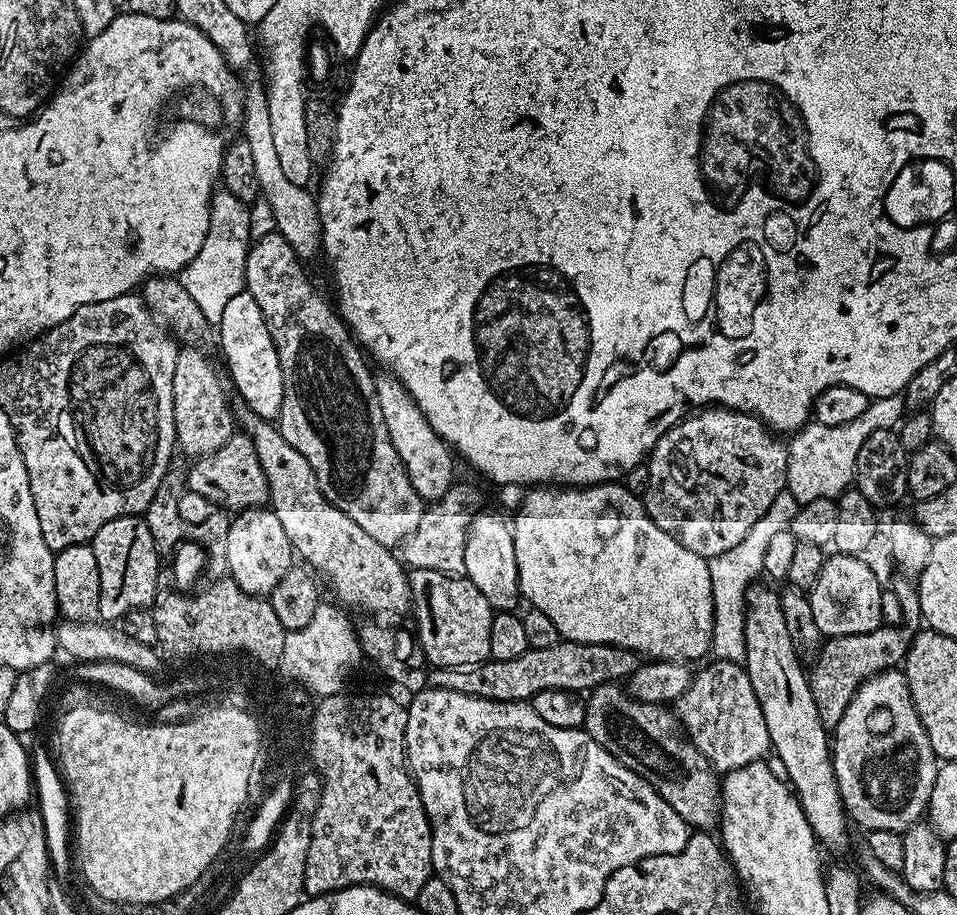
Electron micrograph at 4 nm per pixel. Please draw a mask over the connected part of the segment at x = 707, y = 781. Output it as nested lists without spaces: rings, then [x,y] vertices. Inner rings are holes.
[[[619,683],[603,684],[587,693],[583,731],[588,732],[590,738],[594,738],[594,742],[598,742],[598,746],[605,748],[614,759],[622,762],[622,766],[626,766],[645,780],[688,823],[689,829],[712,830],[720,822],[721,781],[712,761],[692,745],[692,741],[681,728],[682,725],[671,707],[633,700],[632,693]]]

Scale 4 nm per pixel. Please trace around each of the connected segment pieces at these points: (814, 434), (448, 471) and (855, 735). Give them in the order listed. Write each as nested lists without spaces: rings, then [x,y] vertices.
[[[878,396],[869,399],[866,410],[854,422],[846,422],[846,426],[822,426],[809,422],[802,429],[804,436],[804,472],[808,476],[848,476],[855,477],[858,454],[862,445],[878,430],[893,430],[904,419],[906,409],[904,397]]]
[[[391,374],[375,377],[378,406],[382,406],[382,419],[386,421],[386,430],[390,434],[390,442],[394,442],[394,450],[402,458],[406,466],[406,474],[410,474],[410,484],[418,490],[420,499],[425,502],[435,502],[442,499],[454,486],[452,480],[456,476],[456,466],[453,449],[426,422],[422,410],[402,386],[402,382]]]
[[[889,670],[886,672],[879,672],[878,675],[876,676],[871,676],[867,680],[865,684],[863,684],[859,690],[856,691],[854,694],[854,698],[851,700],[849,704],[843,705],[842,711],[844,712],[840,716],[840,721],[837,722],[836,724],[836,732],[834,728],[834,735],[831,737],[830,740],[830,751],[832,753],[832,765],[834,766],[834,774],[836,775],[836,781],[838,782],[838,790],[840,791],[840,801],[843,802],[844,804],[844,810],[845,813],[851,821],[853,825],[856,824],[860,828],[864,828],[863,830],[867,830],[868,832],[873,832],[874,830],[894,830],[895,832],[898,833],[905,833],[908,831],[909,828],[912,827],[913,824],[917,823],[927,813],[928,810],[928,803],[930,802],[930,790],[934,790],[934,778],[936,777],[936,770],[938,767],[938,758],[934,754],[934,750],[930,746],[930,738],[926,738],[926,730],[922,726],[922,718],[918,718],[918,710],[914,706],[914,698],[910,694],[910,690],[908,689],[908,683],[906,682],[906,678],[904,677],[903,671],[900,670]]]

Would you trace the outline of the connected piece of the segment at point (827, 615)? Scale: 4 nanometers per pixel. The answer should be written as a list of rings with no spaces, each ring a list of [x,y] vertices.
[[[839,554],[829,555],[825,559],[822,574],[818,574],[818,582],[814,582],[808,597],[814,623],[826,638],[875,633],[876,627],[881,627],[882,585],[875,570],[866,561],[859,556]]]

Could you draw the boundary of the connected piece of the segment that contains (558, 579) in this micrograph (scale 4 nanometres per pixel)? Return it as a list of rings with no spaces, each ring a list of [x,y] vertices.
[[[623,483],[590,484],[587,486],[532,486],[527,489],[524,501],[516,512],[516,521],[510,527],[514,538],[514,558],[518,558],[518,578],[520,579],[520,595],[531,607],[542,610],[554,622],[561,637],[578,642],[598,642],[613,644],[634,650],[641,657],[654,660],[678,660],[693,662],[709,655],[711,649],[712,613],[711,578],[708,561],[703,556],[694,554],[694,550],[686,550],[682,542],[678,542],[666,530],[662,530],[652,521],[644,508],[643,499],[635,496]]]

